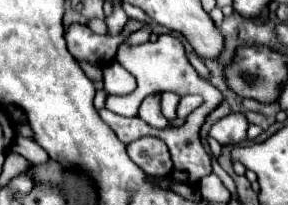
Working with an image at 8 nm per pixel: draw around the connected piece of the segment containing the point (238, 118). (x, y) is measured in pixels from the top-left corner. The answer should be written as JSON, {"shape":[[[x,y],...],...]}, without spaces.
{"shape":[[[231,113],[213,125],[209,135],[217,139],[221,145],[237,145],[243,141],[243,133],[247,133],[247,127],[249,123],[245,115]]]}

